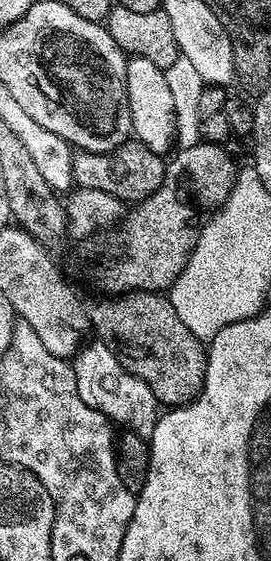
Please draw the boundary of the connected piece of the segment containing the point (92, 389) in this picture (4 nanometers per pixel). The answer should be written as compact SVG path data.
M87 343L72 360L72 367L76 374L76 390L80 398L84 398L84 402L97 412L103 413L111 425L118 427L119 424L119 429L149 438L160 415L158 400L152 394L150 387L136 374L127 370L118 361L116 354L108 350L106 344L93 343Z

